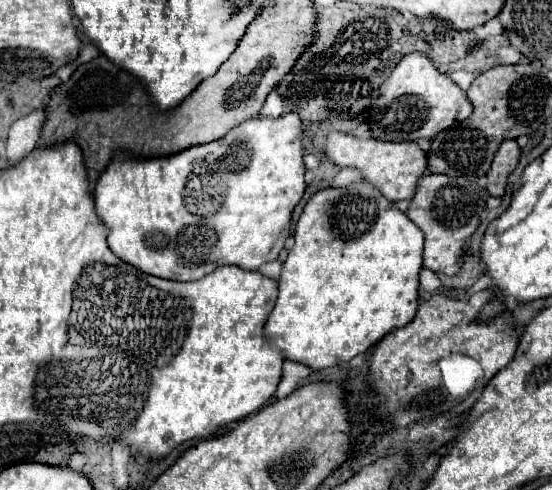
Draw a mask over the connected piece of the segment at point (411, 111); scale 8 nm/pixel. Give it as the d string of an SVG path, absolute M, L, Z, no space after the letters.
M419 52L403 56L389 78L381 84L377 106L371 112L371 136L389 142L415 142L419 138L433 138L437 132L449 128L453 122L465 120L473 112L471 102L447 74L441 74L433 62Z

